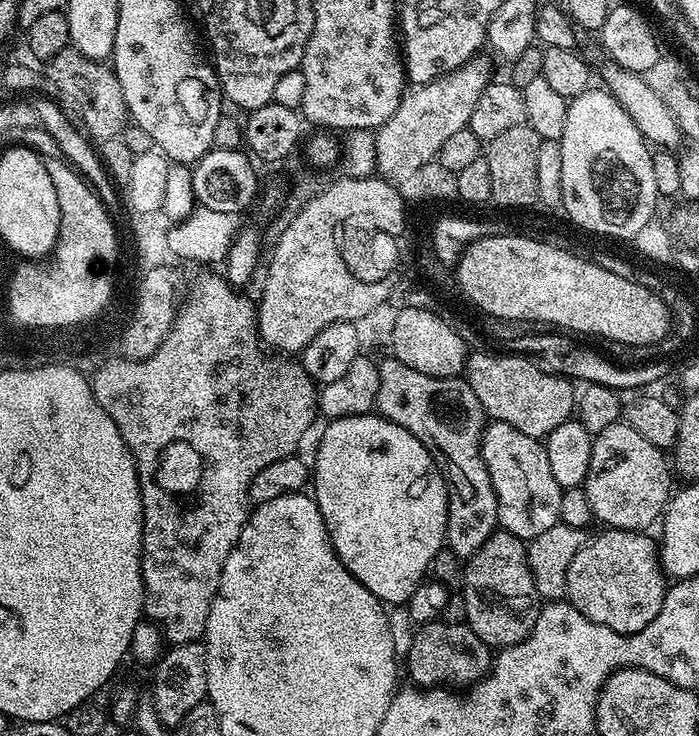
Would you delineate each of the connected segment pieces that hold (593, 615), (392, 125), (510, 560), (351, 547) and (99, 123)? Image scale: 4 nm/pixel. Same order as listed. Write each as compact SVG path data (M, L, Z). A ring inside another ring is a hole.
M608 528L600 530L596 537L589 539L574 554L566 574L568 587L566 599L578 611L586 614L590 622L610 626L619 632L637 632L662 610L662 602L669 585L664 584L666 573L660 566L660 553L655 539L648 537L647 531L631 532Z
M477 54L453 72L447 72L428 84L413 87L401 100L398 110L394 110L394 115L375 129L376 172L379 179L402 185L406 178L439 157L442 142L447 142L457 130L467 128L478 98L482 98L482 90L486 90L493 79L492 68L482 57Z
M503 530L492 533L464 568L464 616L469 628L493 650L509 648L532 633L540 613L525 541Z
M347 416L325 423L314 464L314 499L326 522L328 541L336 556L385 605L407 605L410 594L429 575L432 559L443 549L448 534L448 485L432 456L410 434L385 416Z
M71 46L63 48L54 58L47 61L43 69L43 84L47 89L56 88L60 91L58 103L60 108L78 133L89 140L99 142L101 140L114 140L123 133L126 127L126 117L128 116L128 107L124 105L124 95L122 86L116 77L115 68L109 66L103 60L91 60L80 53L77 48Z

